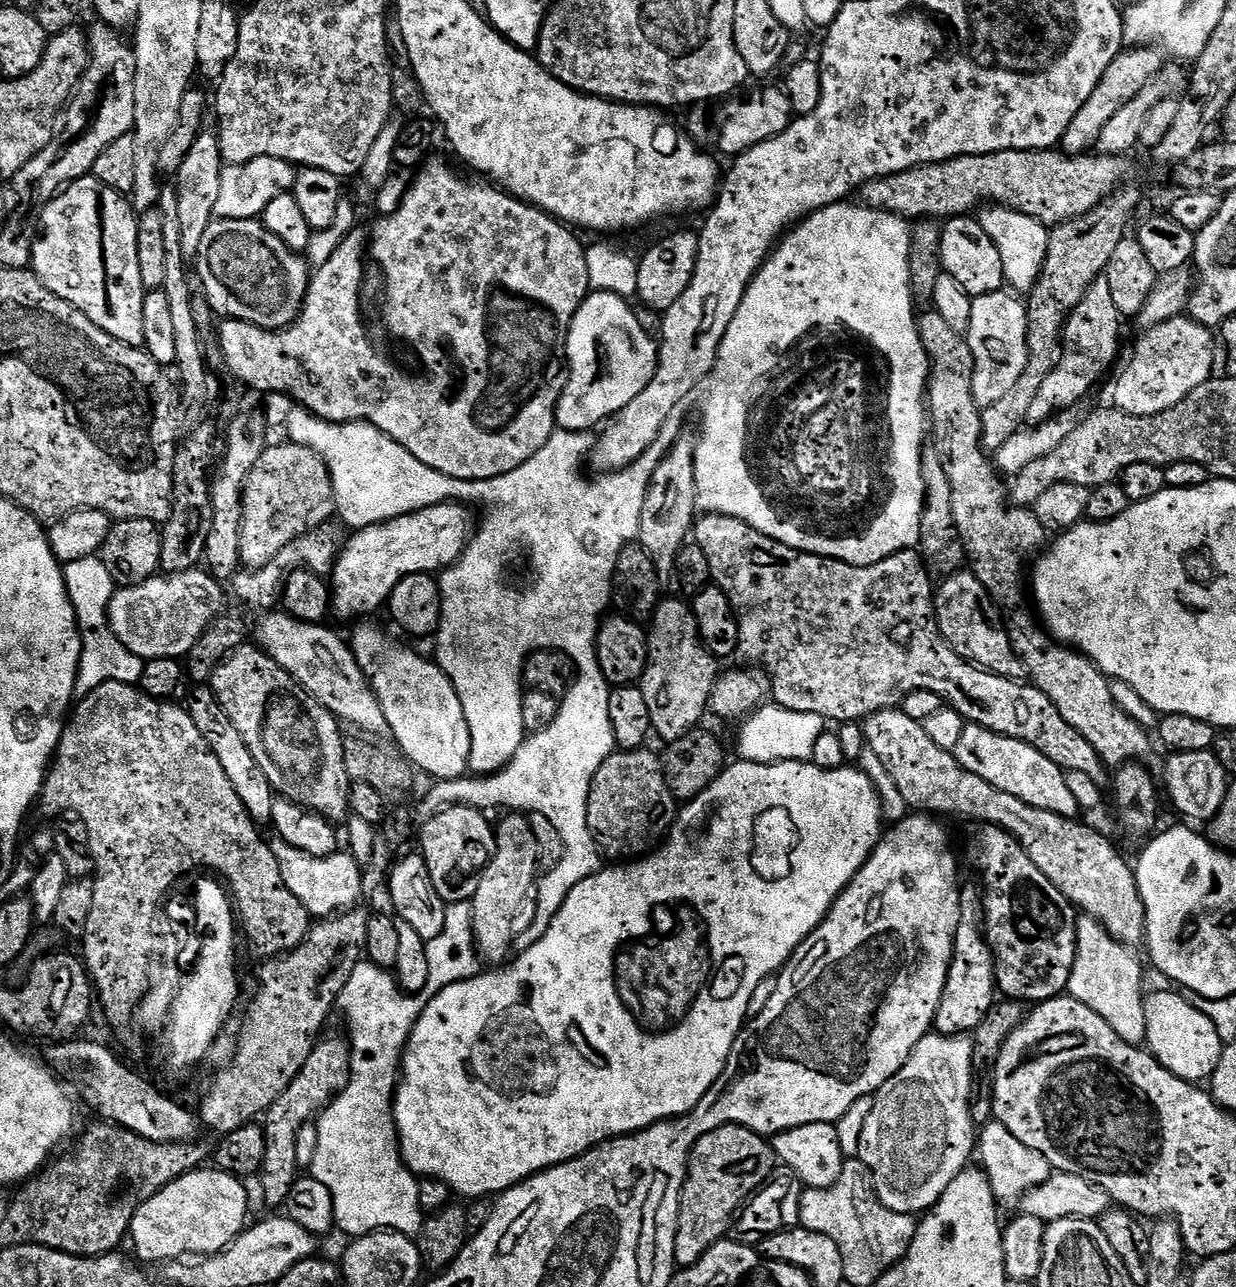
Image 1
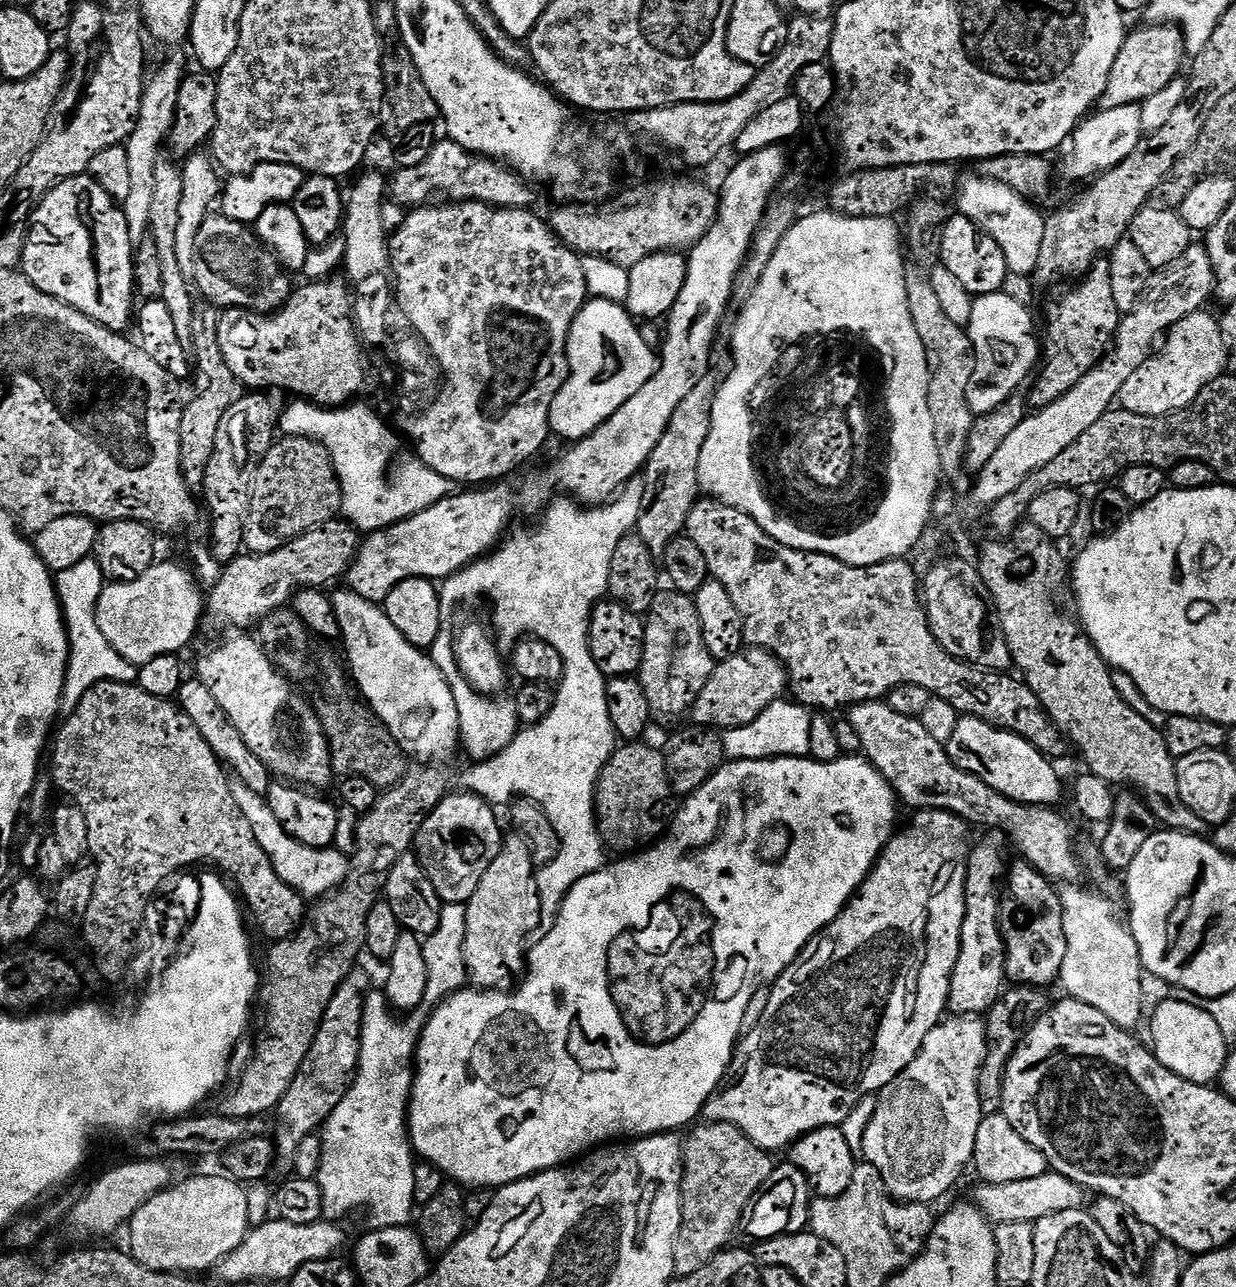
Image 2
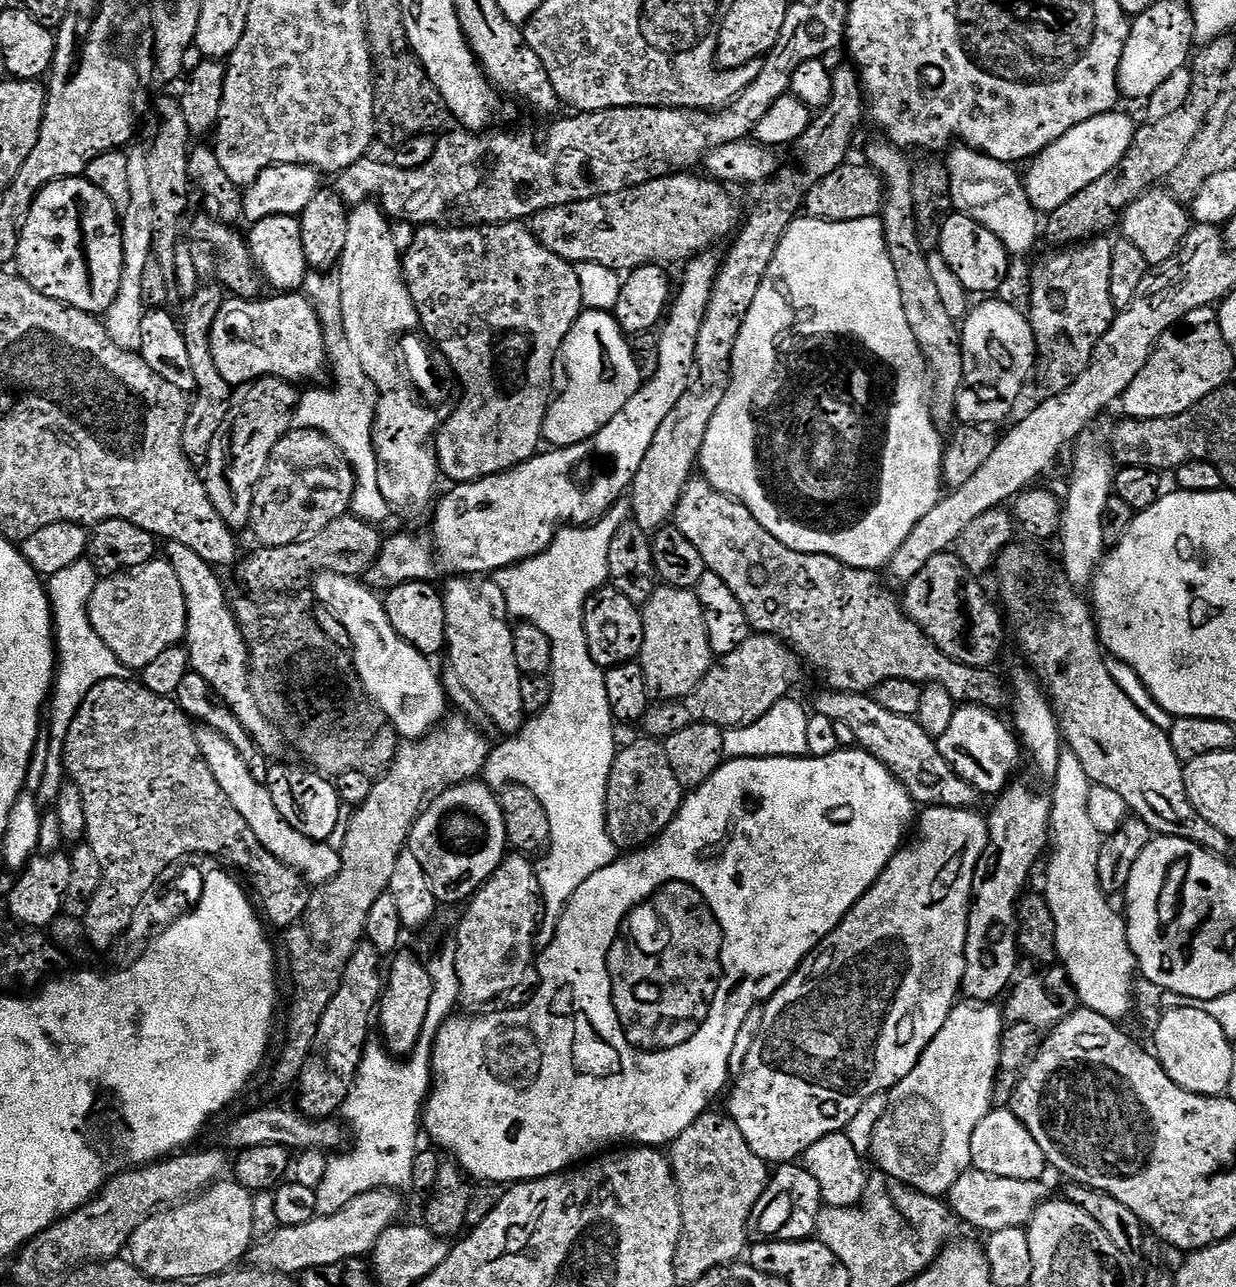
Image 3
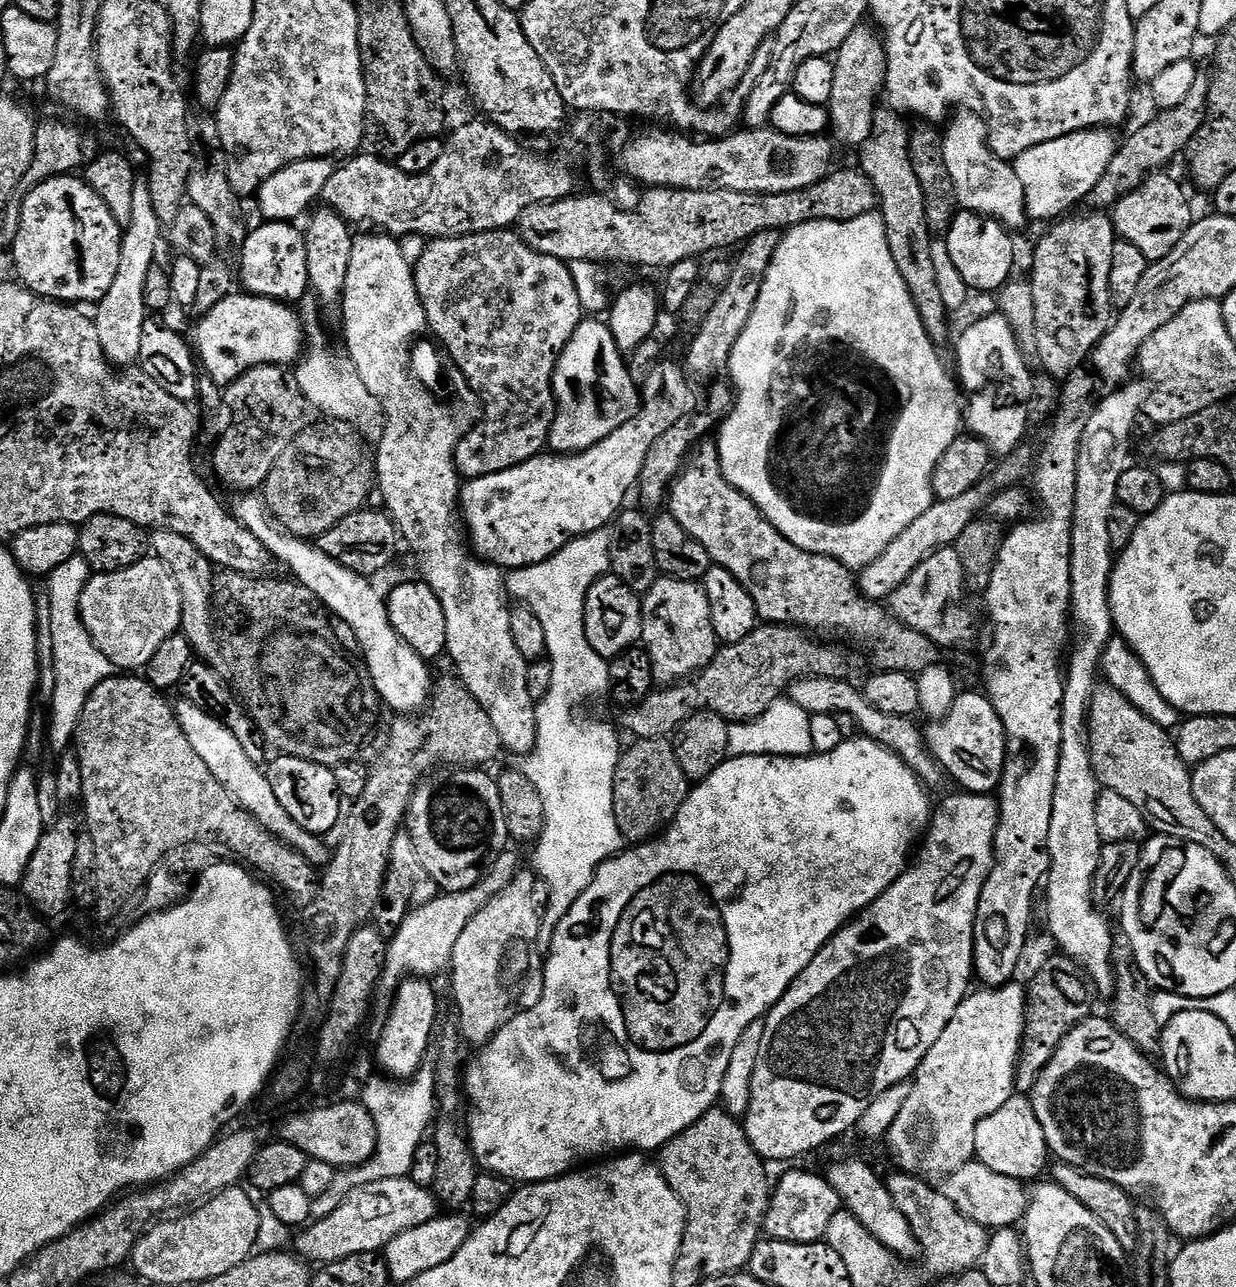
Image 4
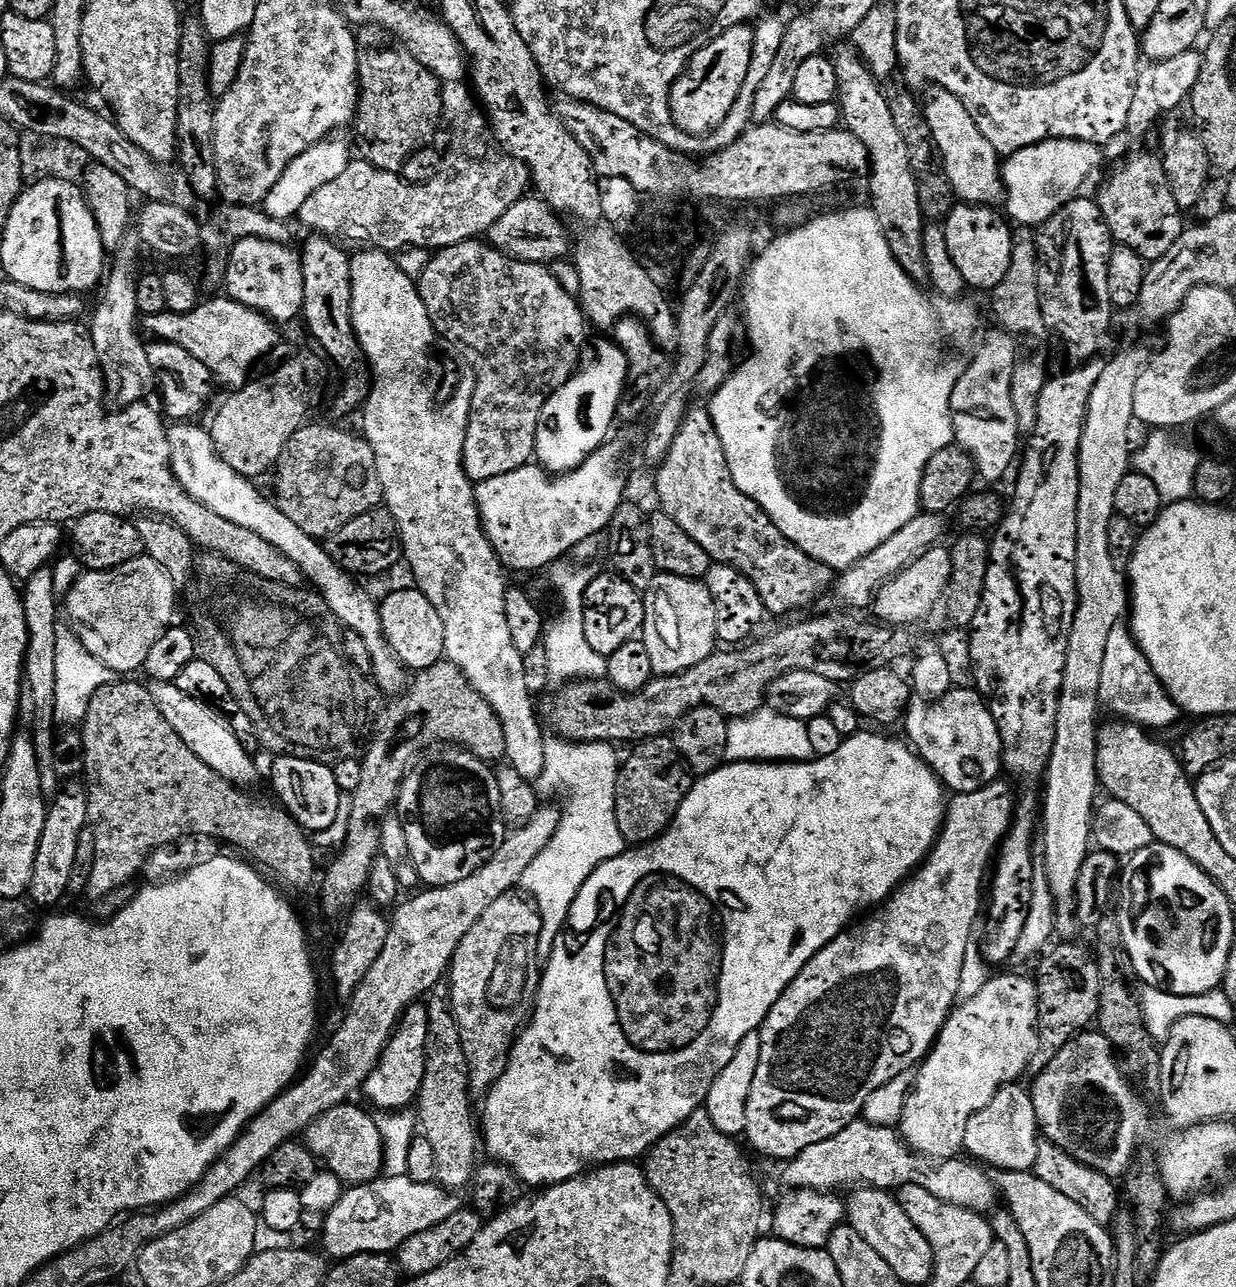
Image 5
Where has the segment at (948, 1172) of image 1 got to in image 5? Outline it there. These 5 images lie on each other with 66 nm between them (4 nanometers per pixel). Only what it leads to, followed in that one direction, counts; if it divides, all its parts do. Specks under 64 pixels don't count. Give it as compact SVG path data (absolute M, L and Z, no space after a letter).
M993 975L974 998L952 1009L940 1037L915 1073L912 1093L902 1110L898 1131L913 1152L937 1162L957 1159L965 1151L970 1118L986 1110L1001 1088L1019 1081L1019 1076L1027 1073L1029 1062L1040 1049L1040 995L1036 985L1035 979L1027 980L1024 976Z

